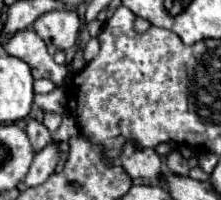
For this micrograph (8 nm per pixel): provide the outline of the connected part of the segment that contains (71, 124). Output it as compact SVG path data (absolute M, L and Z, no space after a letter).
M66 115L66 117L62 119L62 125L60 125L60 129L58 129L58 131L52 135L52 141L50 141L50 143L62 141L62 139L70 139L70 137L74 137L74 135L78 135L76 121L74 121L70 115Z

